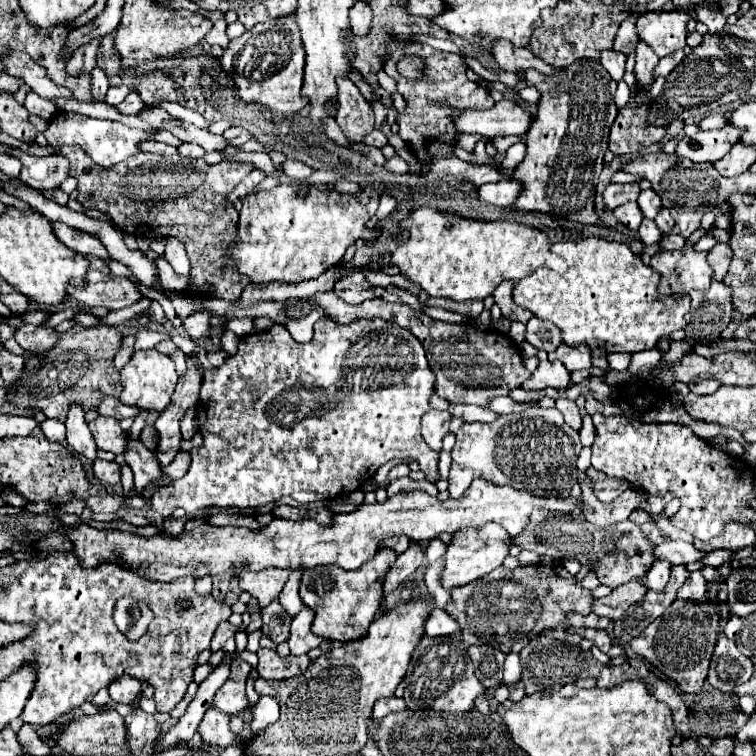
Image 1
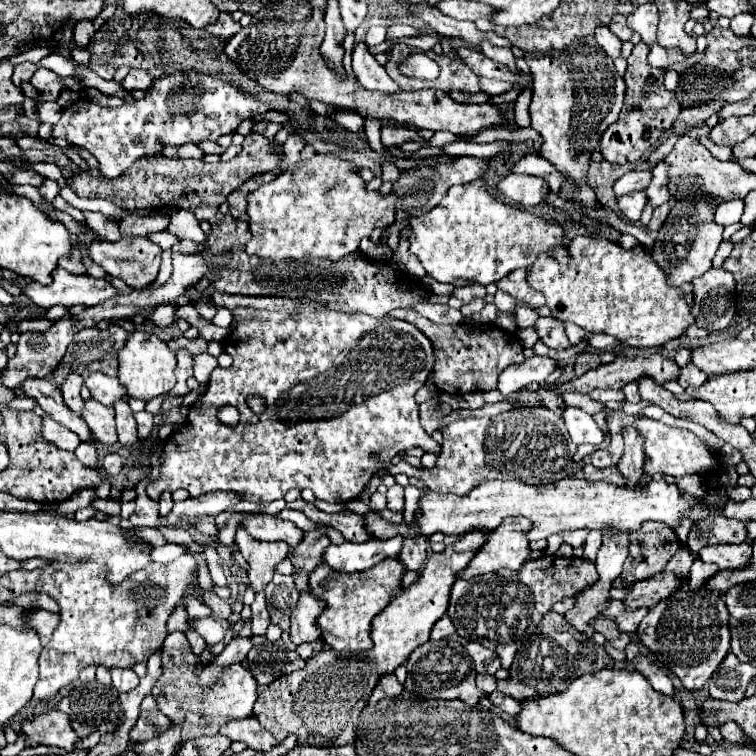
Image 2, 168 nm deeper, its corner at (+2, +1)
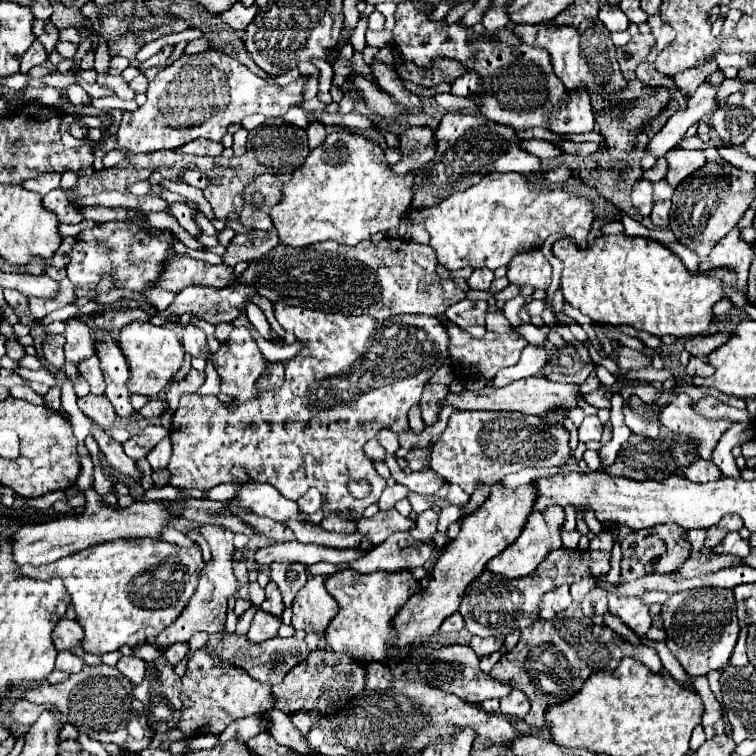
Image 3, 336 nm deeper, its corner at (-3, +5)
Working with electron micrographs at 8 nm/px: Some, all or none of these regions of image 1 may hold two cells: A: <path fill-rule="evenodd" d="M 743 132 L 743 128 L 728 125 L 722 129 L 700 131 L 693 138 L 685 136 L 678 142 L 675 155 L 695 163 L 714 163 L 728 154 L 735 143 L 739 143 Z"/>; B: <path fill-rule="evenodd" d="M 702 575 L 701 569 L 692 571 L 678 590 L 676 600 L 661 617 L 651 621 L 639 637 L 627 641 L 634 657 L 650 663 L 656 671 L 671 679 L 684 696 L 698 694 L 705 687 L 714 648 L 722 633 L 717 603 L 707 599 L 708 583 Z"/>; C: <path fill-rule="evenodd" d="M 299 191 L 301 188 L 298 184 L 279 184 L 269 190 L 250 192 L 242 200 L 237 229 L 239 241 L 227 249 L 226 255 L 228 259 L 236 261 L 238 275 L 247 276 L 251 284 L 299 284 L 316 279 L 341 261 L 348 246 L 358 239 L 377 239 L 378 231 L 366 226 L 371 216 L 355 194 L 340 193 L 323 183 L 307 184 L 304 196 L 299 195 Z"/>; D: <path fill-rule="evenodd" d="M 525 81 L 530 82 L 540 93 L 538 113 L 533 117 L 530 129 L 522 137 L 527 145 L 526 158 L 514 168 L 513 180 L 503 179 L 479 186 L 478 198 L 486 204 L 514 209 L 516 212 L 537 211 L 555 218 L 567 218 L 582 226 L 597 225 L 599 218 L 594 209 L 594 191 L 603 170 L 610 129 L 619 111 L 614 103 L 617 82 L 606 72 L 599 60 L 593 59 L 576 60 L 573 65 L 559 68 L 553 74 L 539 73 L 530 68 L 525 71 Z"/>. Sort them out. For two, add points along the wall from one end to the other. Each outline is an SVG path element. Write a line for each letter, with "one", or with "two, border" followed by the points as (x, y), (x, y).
A: one
B: two, border (677, 598), (698, 600), (706, 598)
C: one
D: two, border (512, 180), (516, 180), (522, 186), (521, 191), (511, 206), (512, 208)

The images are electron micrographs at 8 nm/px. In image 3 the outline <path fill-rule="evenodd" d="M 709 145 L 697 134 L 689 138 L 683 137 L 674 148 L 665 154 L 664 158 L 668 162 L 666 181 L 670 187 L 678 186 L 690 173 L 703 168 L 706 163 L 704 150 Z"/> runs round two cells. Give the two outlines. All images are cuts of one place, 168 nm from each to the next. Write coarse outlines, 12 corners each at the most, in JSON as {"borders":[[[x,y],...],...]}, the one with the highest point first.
{"borders":[[[697,134],[683,137],[675,148],[705,150],[709,145]],[[672,148],[665,154],[666,181],[678,186],[706,163],[702,149]]]}

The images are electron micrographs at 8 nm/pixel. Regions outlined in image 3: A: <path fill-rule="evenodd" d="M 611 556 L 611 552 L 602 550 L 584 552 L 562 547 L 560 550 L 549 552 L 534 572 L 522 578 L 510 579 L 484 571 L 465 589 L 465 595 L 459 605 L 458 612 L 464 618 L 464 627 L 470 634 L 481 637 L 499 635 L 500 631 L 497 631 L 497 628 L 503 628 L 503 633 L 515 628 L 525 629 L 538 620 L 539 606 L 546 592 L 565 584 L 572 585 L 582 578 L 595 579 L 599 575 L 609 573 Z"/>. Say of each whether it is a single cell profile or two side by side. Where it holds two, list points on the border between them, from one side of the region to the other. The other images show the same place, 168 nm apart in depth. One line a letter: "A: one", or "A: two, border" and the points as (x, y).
A: one

